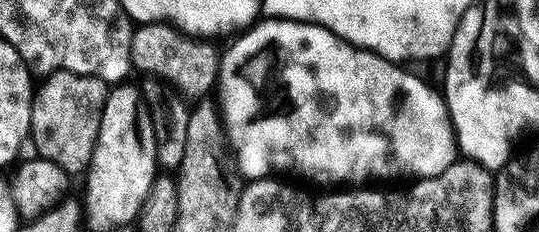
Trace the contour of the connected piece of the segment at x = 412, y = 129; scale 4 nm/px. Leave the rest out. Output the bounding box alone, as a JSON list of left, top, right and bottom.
[217,17,457,187]

